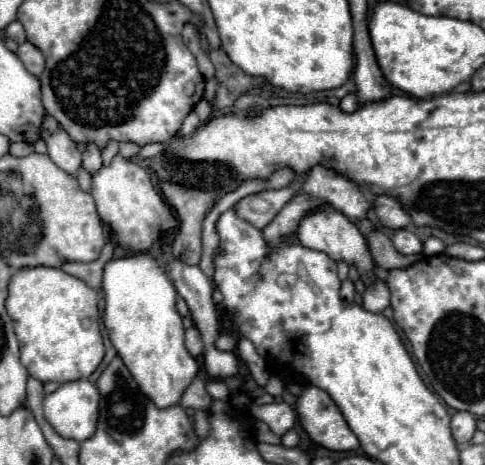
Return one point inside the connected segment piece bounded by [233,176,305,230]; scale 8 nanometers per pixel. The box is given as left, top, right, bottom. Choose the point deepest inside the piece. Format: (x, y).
(259, 209)

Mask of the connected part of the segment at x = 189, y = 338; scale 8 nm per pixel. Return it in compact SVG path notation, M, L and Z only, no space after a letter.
M191 326L189 330L185 330L185 346L189 350L191 356L199 356L203 352L203 342L199 336L199 330L195 326Z

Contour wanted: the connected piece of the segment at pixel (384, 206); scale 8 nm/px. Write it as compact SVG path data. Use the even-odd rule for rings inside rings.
M377 196L373 200L373 208L375 208L375 216L377 220L389 228L389 230L399 230L409 226L411 218L407 216L407 212L403 212L403 208L399 206L399 202L391 196Z

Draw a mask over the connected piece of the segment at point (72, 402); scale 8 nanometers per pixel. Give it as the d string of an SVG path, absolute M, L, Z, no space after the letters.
M89 380L65 382L53 394L45 396L43 412L45 412L47 422L55 428L55 432L59 436L83 442L95 434L95 424L97 424L97 416L99 416L99 390Z

